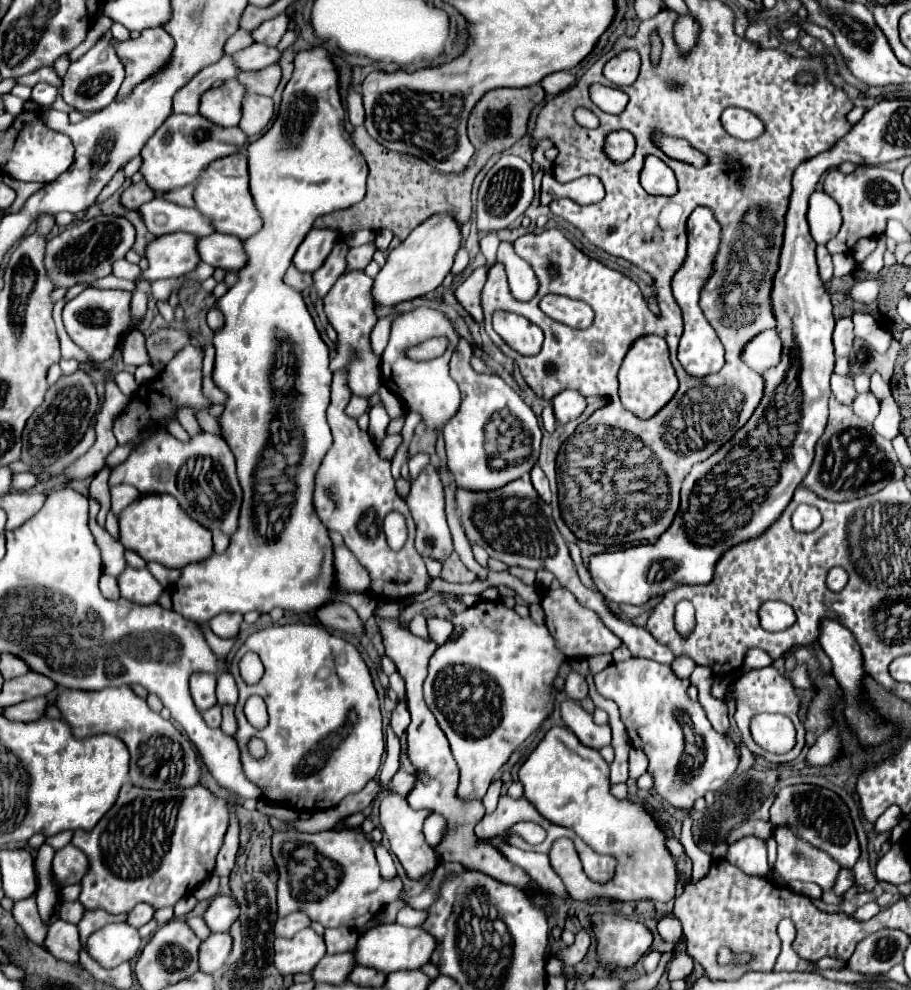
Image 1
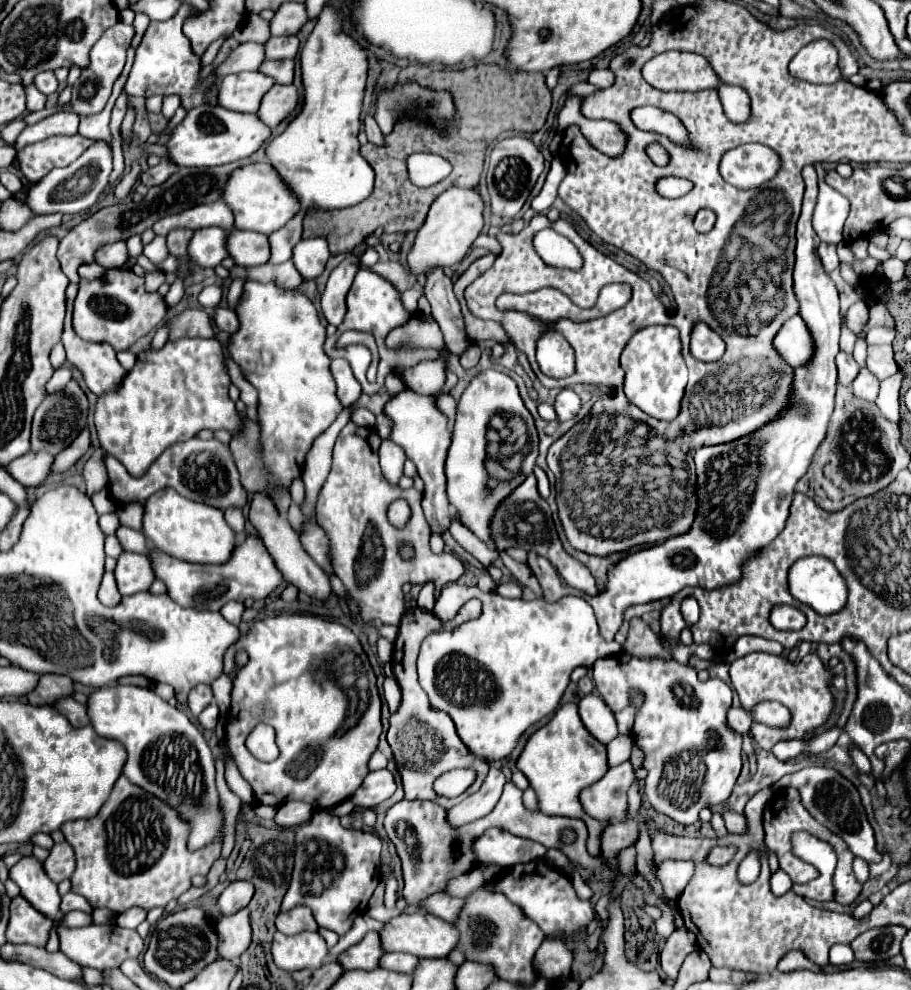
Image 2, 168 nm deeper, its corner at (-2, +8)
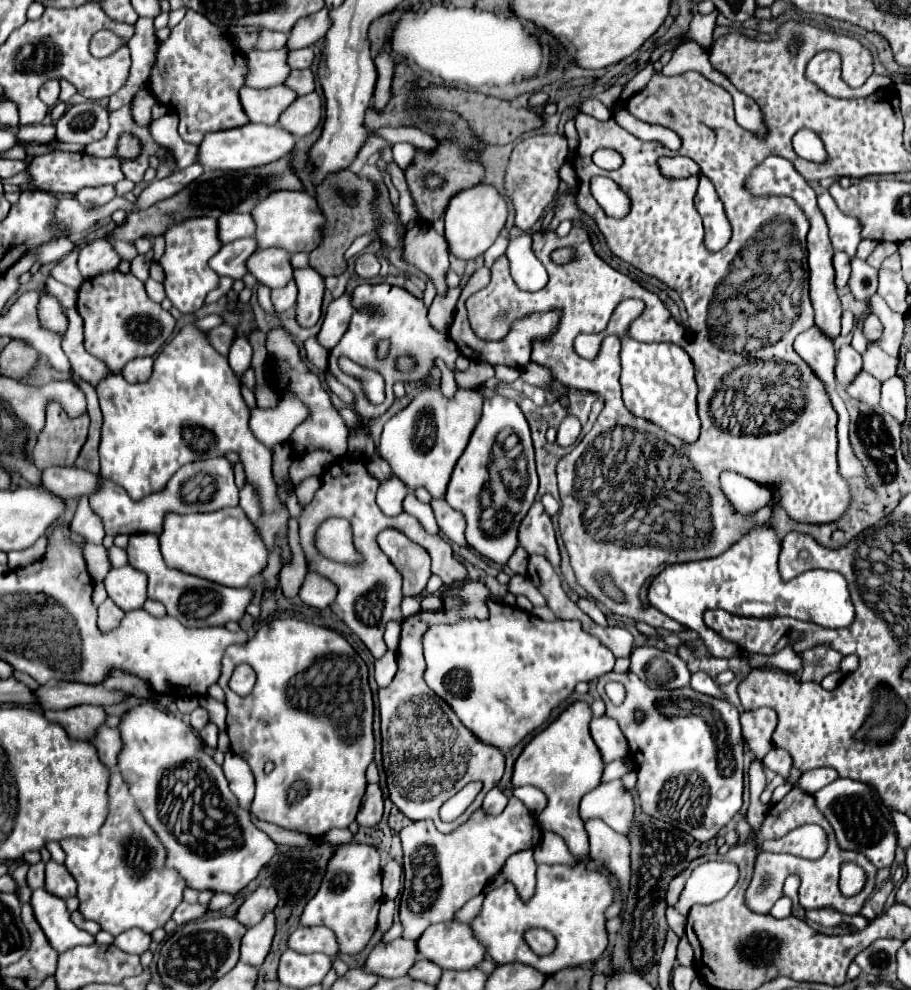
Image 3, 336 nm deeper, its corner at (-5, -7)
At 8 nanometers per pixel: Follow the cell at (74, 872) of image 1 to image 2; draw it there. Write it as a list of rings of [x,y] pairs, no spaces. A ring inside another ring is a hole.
[[[66,841],[58,843],[50,849],[50,857],[44,861],[44,869],[54,883],[60,883],[60,881],[72,877],[72,873],[76,869],[76,857]]]

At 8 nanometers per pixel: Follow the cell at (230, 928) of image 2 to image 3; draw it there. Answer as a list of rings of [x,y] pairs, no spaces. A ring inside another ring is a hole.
[[[269,912],[257,926],[249,928],[241,940],[241,960],[251,966],[261,966],[269,954],[275,936],[275,918]]]

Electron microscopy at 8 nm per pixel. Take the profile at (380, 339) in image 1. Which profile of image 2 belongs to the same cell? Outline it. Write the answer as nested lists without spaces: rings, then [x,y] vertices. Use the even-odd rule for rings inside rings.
[[[410,289],[410,291],[404,291],[402,295],[400,295],[400,301],[402,301],[402,305],[404,305],[404,309],[408,311],[408,313],[416,313],[418,311],[418,299],[420,299],[420,291],[416,291],[416,289]]]

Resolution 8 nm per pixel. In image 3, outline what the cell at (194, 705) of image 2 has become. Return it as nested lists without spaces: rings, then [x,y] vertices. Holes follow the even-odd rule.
[[[195,708],[193,712],[191,712],[191,716],[189,716],[189,722],[191,722],[191,726],[199,732],[207,722],[209,722],[209,716],[207,716],[207,710],[205,708]]]

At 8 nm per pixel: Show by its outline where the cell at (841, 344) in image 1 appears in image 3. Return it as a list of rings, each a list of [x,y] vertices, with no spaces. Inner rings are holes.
[[[871,314],[871,316],[865,320],[863,332],[865,332],[865,336],[867,336],[869,342],[879,340],[879,338],[881,338],[881,332],[883,332],[883,324],[881,324],[881,320],[879,320],[875,314]]]

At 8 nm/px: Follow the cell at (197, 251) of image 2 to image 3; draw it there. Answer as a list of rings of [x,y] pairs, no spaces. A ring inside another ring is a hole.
[[[243,238],[235,240],[231,244],[225,244],[211,260],[209,266],[219,274],[219,276],[231,276],[231,278],[243,278],[247,270],[247,260],[249,256],[257,250],[257,240],[253,238]]]

